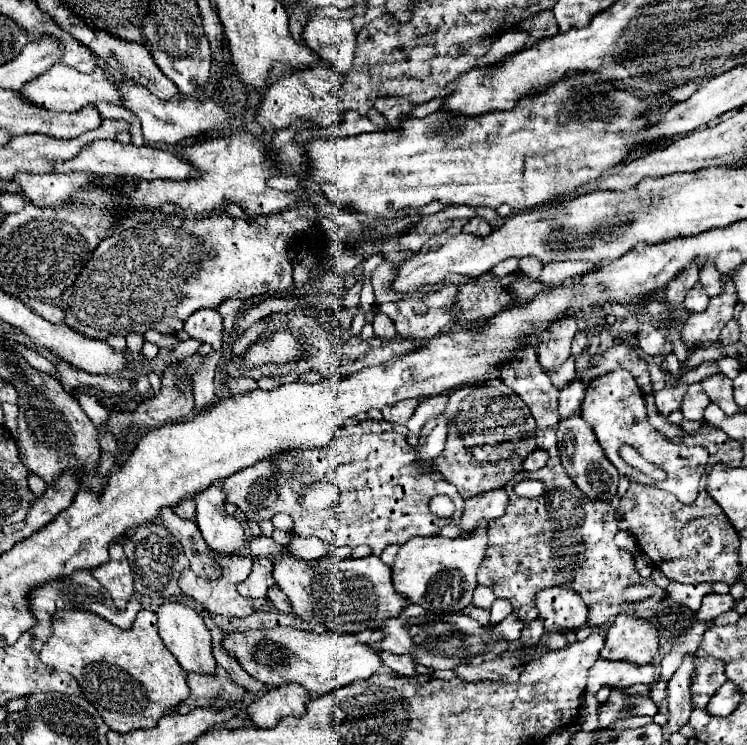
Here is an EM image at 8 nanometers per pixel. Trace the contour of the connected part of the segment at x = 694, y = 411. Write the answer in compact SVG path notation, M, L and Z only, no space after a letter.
M696 382L696 384L688 386L688 392L686 392L684 402L682 402L682 414L686 420L702 420L704 408L708 404L710 404L710 398L702 390L702 384Z

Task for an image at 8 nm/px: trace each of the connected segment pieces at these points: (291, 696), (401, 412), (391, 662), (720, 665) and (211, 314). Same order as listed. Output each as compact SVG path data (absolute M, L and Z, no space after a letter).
M284 684L284 688L272 688L262 698L250 702L246 712L258 728L272 728L284 716L300 716L308 698L308 692L298 684Z
M404 400L404 402L400 402L400 404L394 404L394 406L384 408L384 410L382 410L382 416L384 416L384 420L388 420L388 422L406 424L416 406L418 406L418 400Z
M378 652L380 660L384 666L392 668L396 674L400 676L412 676L414 672L414 660L412 656L404 656L404 654L390 654L390 652Z
M696 658L692 676L692 704L704 708L712 694L726 682L724 662L716 658Z
M200 310L194 312L186 322L184 322L184 330L200 340L200 342L208 342L214 346L214 350L222 350L222 332L224 332L224 324L222 324L222 316L218 310Z

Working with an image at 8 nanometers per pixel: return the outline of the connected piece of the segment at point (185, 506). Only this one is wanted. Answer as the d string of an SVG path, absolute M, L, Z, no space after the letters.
M184 500L184 502L180 502L174 512L176 512L180 518L192 520L192 522L196 520L196 506L194 506L194 500Z

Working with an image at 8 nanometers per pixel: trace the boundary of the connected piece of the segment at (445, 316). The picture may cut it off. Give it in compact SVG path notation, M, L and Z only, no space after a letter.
M388 262L380 264L374 272L372 272L372 280L378 282L378 288L376 288L376 304L378 308L394 322L396 326L396 332L398 336L402 338L414 338L414 340L428 340L440 332L444 332L456 318L458 310L456 310L456 296L458 296L458 284L444 284L440 290L436 292L428 292L428 294L422 294L422 296L408 296L408 300L396 300L396 302L388 302L388 294L384 296L384 288L388 282L388 270L392 270L392 266L388 266Z

